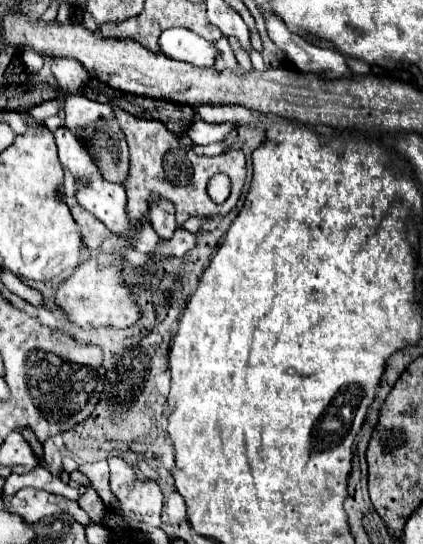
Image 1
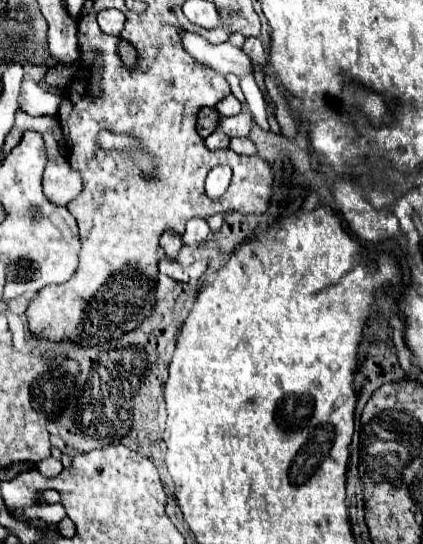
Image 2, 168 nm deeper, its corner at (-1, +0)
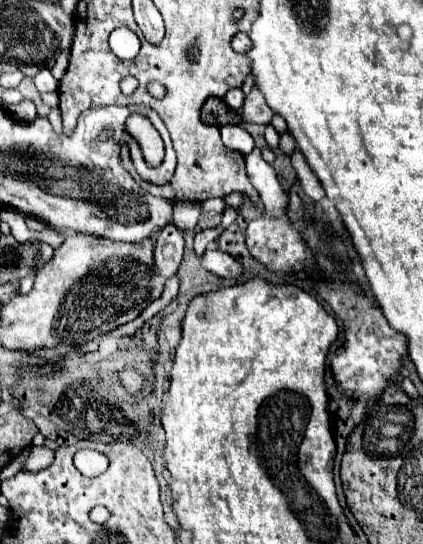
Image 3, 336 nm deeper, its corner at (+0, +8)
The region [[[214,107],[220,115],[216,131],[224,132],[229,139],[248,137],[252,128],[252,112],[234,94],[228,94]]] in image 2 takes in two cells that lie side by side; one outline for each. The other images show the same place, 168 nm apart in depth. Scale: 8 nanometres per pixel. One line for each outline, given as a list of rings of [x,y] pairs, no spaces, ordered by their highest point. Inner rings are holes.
[[[228,94],[228,96],[219,101],[214,107],[220,117],[230,117],[241,112],[241,109],[244,108],[244,106],[245,104],[241,104],[234,94]]]
[[[246,106],[241,109],[241,112],[230,117],[220,117],[216,131],[224,132],[229,138],[248,137],[249,131],[252,128],[252,112]]]

